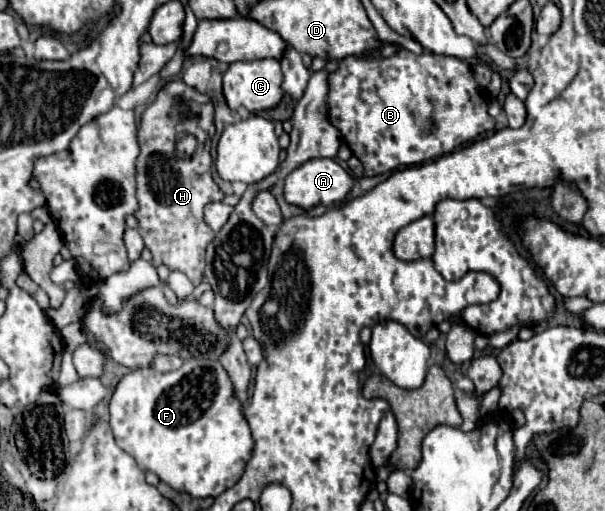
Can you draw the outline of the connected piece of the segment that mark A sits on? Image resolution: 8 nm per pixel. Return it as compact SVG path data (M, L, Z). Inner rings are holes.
M314 158L298 166L284 180L284 196L290 204L296 204L304 210L312 206L332 206L334 202L342 202L354 186L354 178L332 158Z

